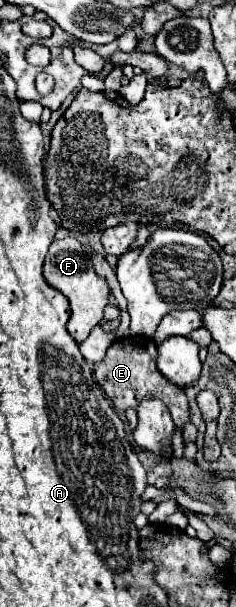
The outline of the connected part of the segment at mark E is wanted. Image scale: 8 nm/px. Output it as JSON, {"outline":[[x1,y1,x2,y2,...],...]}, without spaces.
{"outline":[[121,337,107,349,105,359,93,365,93,375,101,385,101,389,105,391,105,395,113,401,113,407,117,411,127,411,129,407,137,409,143,397,157,397,169,407,175,425,183,427,183,423,189,421,187,397,181,387,173,385,159,373,155,361,157,361,157,345,151,337]]}

